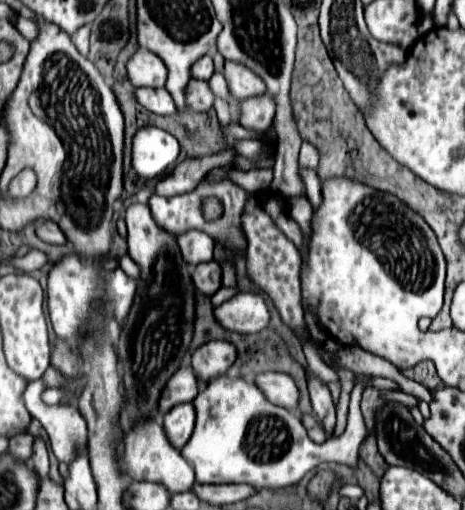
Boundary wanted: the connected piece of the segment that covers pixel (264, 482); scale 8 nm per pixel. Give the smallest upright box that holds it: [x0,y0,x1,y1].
[182,374,372,488]

